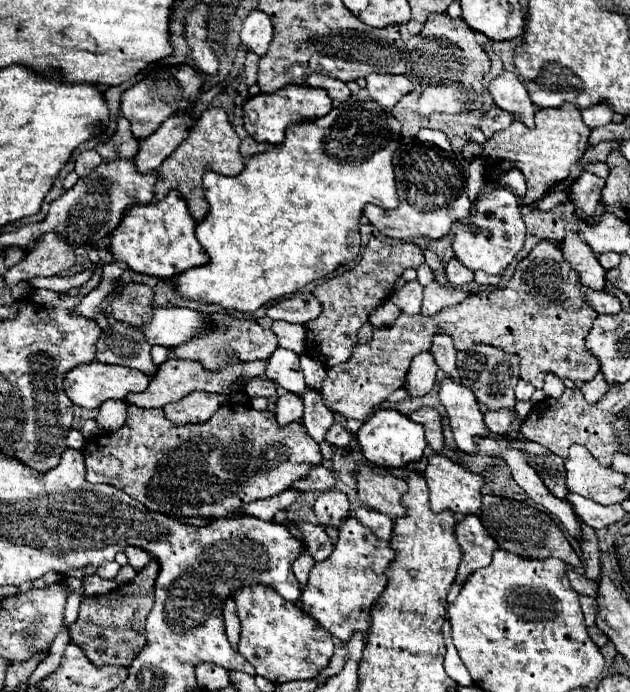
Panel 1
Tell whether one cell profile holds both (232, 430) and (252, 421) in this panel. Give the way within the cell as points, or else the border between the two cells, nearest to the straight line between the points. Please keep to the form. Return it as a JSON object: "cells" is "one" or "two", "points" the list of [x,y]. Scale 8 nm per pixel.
{"cells":"one","points":[[238,418]]}

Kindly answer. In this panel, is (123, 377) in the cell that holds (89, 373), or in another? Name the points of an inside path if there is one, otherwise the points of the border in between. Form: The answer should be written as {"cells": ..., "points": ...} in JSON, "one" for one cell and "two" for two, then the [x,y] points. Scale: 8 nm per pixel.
{"cells":"one","points":[[107,369]]}

